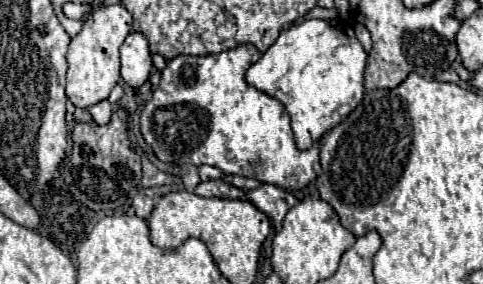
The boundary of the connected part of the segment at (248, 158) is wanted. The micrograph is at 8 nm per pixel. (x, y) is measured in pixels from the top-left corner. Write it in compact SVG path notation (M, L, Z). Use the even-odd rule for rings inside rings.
M239 44L221 54L177 56L167 62L167 68L161 72L161 82L153 94L153 100L147 102L141 112L141 132L145 136L145 142L153 148L155 156L163 162L173 162L177 166L209 164L219 168L223 174L255 178L259 182L279 186L287 192L307 188L309 182L313 182L321 174L321 140L307 150L299 150L285 106L273 96L267 96L265 92L245 82L247 68L259 58L261 52L253 44Z

